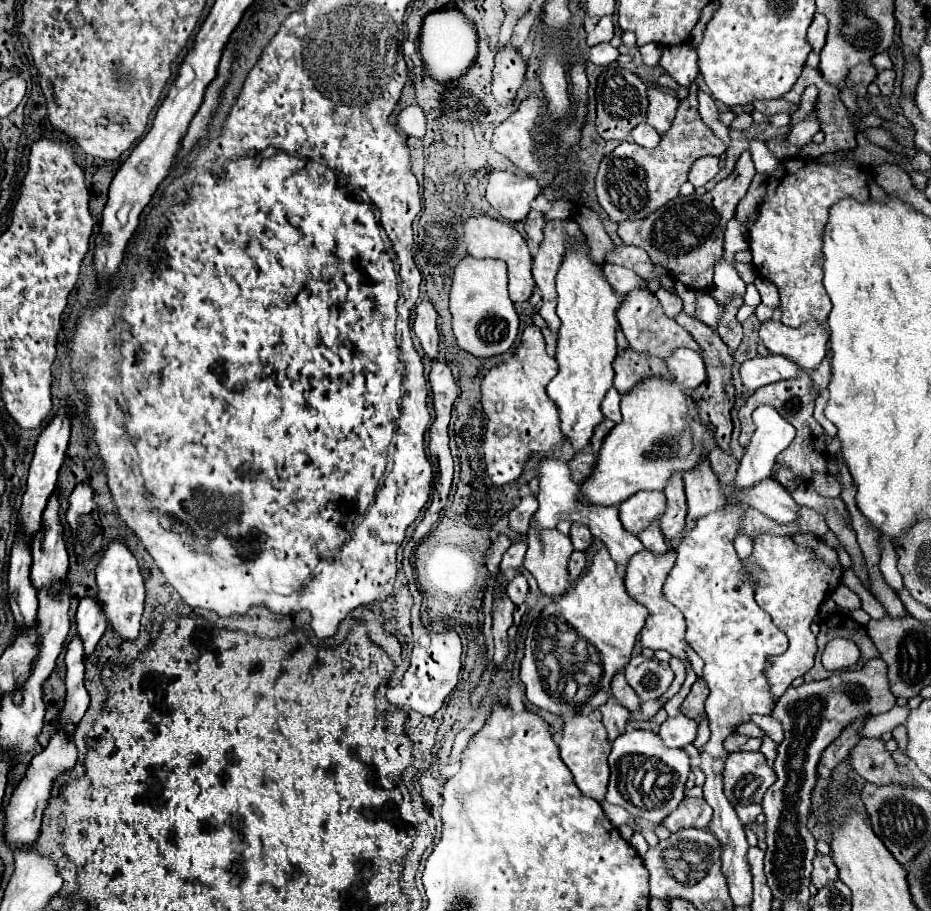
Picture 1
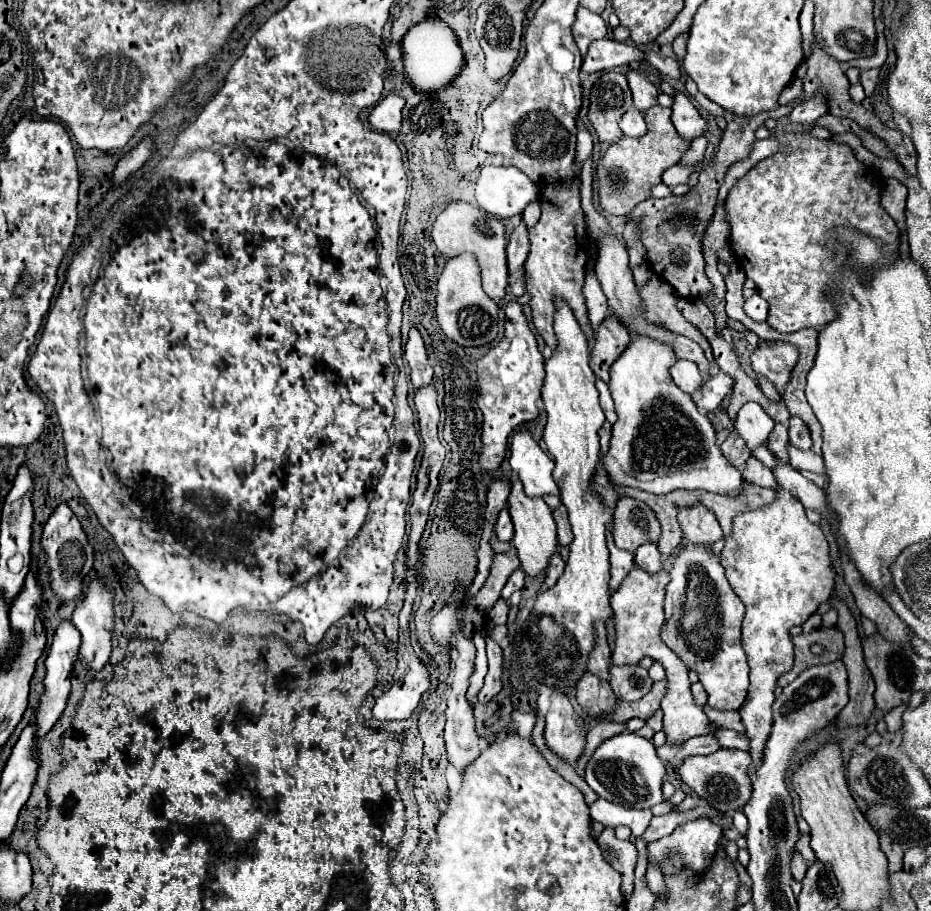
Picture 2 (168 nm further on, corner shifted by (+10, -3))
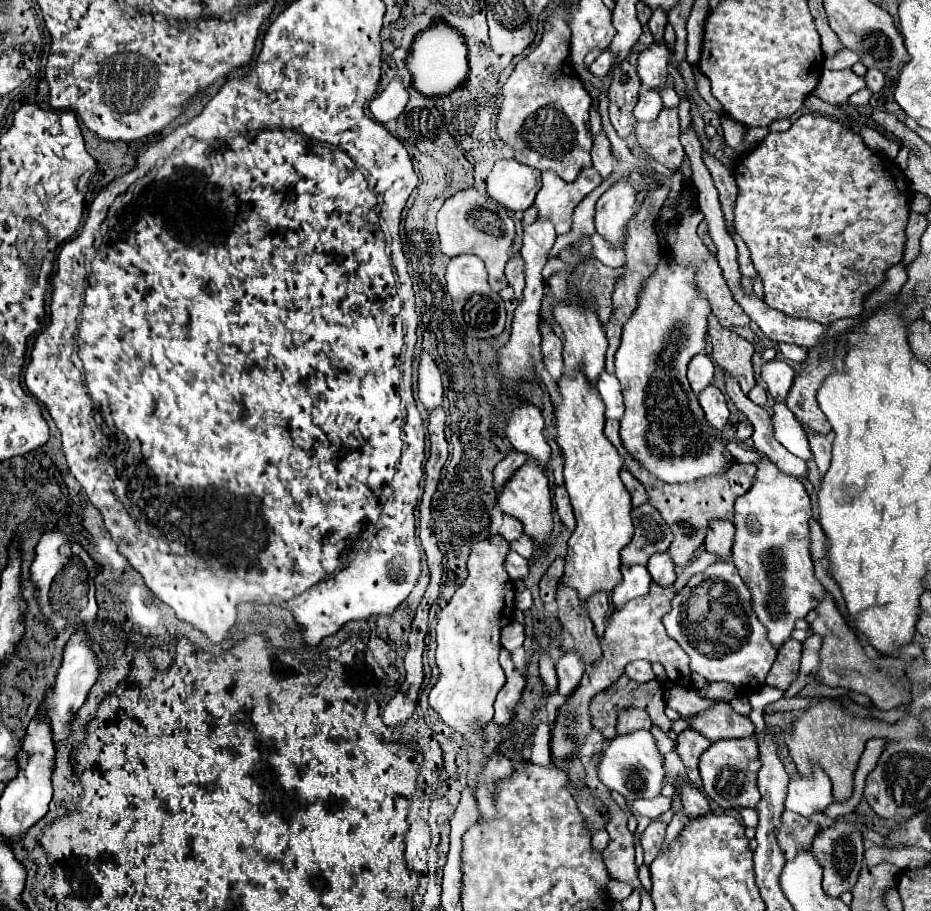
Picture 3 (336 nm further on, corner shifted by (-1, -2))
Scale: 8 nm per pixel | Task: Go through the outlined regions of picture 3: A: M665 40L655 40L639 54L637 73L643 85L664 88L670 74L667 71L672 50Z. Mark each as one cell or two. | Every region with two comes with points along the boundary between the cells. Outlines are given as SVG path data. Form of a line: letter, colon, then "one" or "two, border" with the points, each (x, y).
A: one

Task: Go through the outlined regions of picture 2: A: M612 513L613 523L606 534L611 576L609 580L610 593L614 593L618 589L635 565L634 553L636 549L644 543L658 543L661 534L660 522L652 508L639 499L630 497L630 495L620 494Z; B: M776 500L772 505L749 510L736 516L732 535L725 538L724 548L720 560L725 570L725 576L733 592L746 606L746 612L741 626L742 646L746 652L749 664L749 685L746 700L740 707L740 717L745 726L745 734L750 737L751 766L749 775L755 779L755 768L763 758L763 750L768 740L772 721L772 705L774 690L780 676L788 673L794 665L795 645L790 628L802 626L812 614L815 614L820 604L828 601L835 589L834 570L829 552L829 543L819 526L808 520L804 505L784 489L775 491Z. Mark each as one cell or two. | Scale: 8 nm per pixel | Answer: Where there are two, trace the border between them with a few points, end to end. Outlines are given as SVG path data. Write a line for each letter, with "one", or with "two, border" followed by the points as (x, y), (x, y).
A: two, border (609, 529), (613, 542), (622, 549), (633, 553)
B: one

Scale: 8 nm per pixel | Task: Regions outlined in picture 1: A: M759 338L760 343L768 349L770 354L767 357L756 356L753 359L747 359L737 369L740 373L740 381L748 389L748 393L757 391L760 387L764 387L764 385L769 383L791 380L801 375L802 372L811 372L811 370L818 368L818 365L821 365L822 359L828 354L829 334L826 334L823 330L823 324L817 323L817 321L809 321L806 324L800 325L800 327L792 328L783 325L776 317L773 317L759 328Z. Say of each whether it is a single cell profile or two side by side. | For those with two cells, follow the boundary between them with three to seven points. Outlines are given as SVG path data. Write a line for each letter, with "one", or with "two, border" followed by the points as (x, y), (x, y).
A: two, border (770, 354), (785, 356), (803, 371)

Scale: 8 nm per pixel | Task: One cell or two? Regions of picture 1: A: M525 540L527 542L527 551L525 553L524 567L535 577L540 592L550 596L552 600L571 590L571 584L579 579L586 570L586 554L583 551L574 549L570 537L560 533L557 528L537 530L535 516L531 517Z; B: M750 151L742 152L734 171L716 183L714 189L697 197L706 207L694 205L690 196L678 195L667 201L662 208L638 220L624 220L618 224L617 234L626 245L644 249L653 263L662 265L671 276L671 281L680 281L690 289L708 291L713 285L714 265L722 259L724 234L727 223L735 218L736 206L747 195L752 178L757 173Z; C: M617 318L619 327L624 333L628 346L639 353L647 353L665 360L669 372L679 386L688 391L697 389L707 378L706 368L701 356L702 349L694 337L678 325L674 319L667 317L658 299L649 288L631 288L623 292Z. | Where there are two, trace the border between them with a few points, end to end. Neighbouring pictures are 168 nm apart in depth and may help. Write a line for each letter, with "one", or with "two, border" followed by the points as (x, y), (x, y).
A: two, border (574, 549), (567, 560), (568, 578), (572, 582)
B: one
C: two, border (699, 354), (692, 348), (680, 347), (676, 348), (665, 360)

